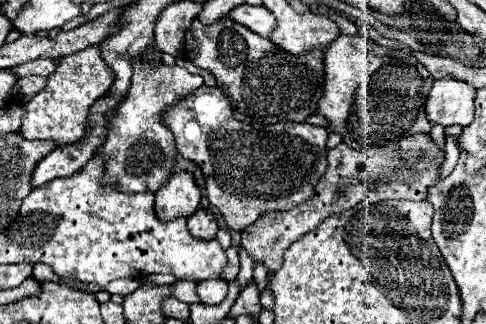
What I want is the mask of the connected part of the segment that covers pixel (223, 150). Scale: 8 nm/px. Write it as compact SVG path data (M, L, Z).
M201 86L197 92L191 92L189 98L179 98L161 114L161 122L173 132L177 152L201 166L207 180L207 198L219 208L231 230L245 230L263 212L289 210L303 204L313 196L313 188L327 172L327 128L307 122L279 122L271 126L239 122L231 110L229 96L217 86Z

